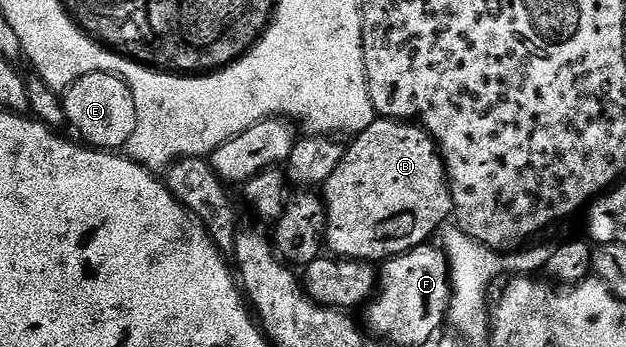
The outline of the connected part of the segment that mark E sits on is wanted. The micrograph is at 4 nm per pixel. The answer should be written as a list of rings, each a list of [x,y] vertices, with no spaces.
[[[93,72],[77,79],[70,88],[64,90],[62,96],[64,113],[67,123],[77,129],[77,134],[90,148],[106,149],[108,151],[122,150],[136,130],[137,111],[133,101],[132,89],[126,80],[115,73]]]

